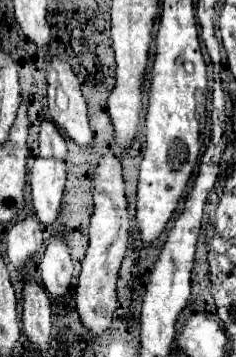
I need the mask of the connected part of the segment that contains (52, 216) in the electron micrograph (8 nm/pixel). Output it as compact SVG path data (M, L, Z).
M36 158L30 170L32 206L38 220L54 224L66 184L66 164L54 158Z

